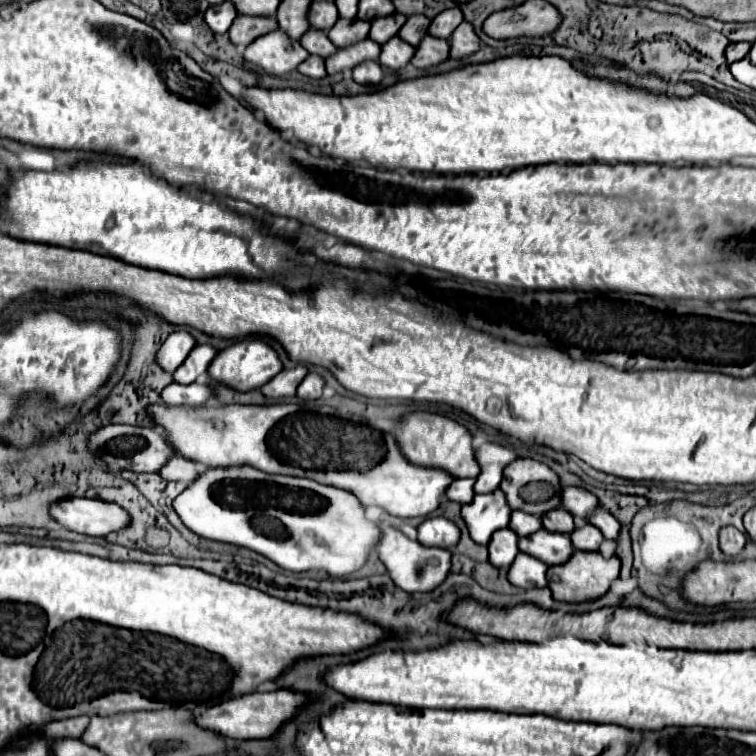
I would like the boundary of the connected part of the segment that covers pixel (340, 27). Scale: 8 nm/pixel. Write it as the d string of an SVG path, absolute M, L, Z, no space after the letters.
M338 18L338 22L328 30L328 38L332 40L332 44L336 48L344 48L348 44L354 44L358 40L364 40L370 32L370 22L368 20L346 20L346 18Z

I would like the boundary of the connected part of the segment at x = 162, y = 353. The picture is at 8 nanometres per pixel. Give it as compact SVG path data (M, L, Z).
M184 330L172 332L166 338L166 342L160 346L158 356L156 356L156 364L164 372L172 374L186 360L186 356L190 354L192 348L194 348L194 338L188 332L184 332Z

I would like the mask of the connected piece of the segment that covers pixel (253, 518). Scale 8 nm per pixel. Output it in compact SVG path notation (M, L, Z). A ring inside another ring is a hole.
M248 464L204 470L182 494L176 496L174 510L198 536L260 552L280 568L292 572L326 570L330 576L346 576L364 566L370 550L380 538L378 524L364 518L362 504L350 492L308 478L266 474Z

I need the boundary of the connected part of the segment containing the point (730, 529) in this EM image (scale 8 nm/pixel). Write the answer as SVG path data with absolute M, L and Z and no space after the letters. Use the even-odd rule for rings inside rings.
M724 526L720 530L720 548L726 556L736 556L746 544L746 536L734 528L734 526Z

